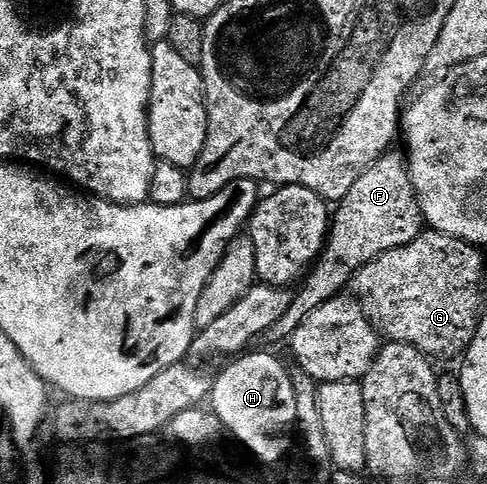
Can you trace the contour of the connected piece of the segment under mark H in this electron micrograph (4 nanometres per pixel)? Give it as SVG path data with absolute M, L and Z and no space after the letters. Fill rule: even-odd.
M245 352L228 363L232 365L226 366L220 374L218 372L215 374L212 382L210 408L218 415L218 419L222 419L222 423L228 428L233 438L251 456L253 453L258 460L265 461L268 465L276 465L280 460L283 462L289 456L290 437L288 441L288 432L293 432L296 424L296 396L292 386L292 373L284 370L284 365L278 358L271 357L268 353L256 352Z

